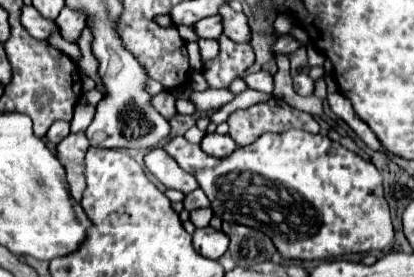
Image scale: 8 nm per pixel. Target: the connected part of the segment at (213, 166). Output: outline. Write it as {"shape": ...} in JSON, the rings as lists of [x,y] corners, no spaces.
{"shape":[[[291,129],[291,131],[285,131],[285,133],[265,133],[261,135],[261,139],[257,139],[255,143],[251,143],[249,147],[239,147],[235,153],[231,153],[229,157],[223,157],[223,159],[217,159],[217,157],[211,157],[211,155],[205,155],[201,151],[199,145],[191,145],[185,137],[173,137],[169,139],[163,149],[187,171],[191,173],[199,187],[205,191],[205,195],[209,197],[211,201],[211,207],[213,207],[213,213],[219,215],[223,221],[233,221],[233,223],[243,223],[247,227],[253,227],[253,229],[259,229],[259,231],[265,231],[271,241],[275,243],[275,247],[279,249],[279,253],[285,257],[285,259],[327,259],[327,257],[335,257],[335,255],[347,255],[347,253],[367,253],[367,251],[383,251],[391,245],[393,241],[393,225],[391,225],[391,215],[389,215],[389,205],[383,197],[383,179],[381,179],[381,173],[377,171],[377,167],[371,163],[371,161],[365,161],[361,155],[345,149],[343,145],[331,141],[329,137],[321,137],[321,135],[313,135],[313,133],[307,133],[307,131],[299,131],[299,129]]]}

